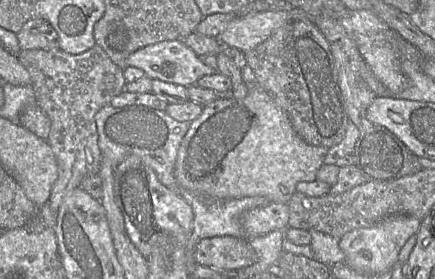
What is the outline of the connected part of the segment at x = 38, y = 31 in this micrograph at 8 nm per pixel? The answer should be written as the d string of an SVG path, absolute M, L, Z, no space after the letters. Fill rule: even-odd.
M41 18L27 21L16 34L21 50L59 49L59 36L51 24Z

